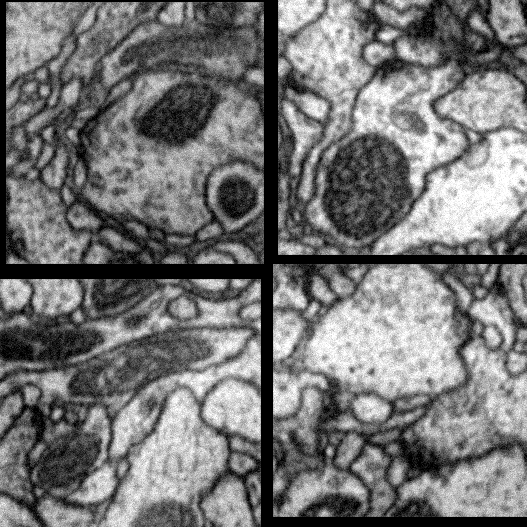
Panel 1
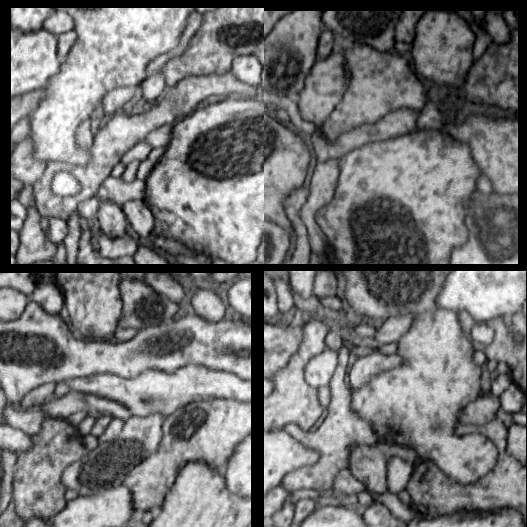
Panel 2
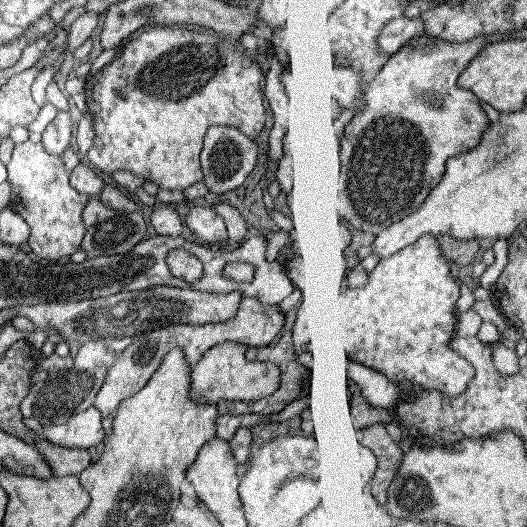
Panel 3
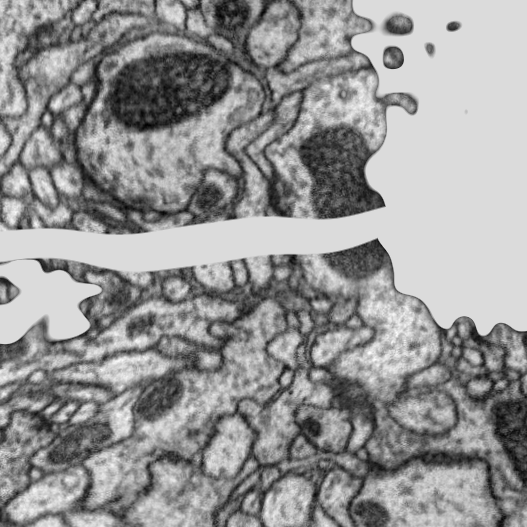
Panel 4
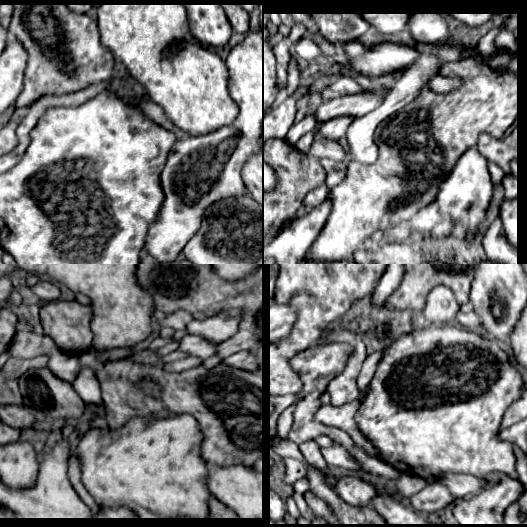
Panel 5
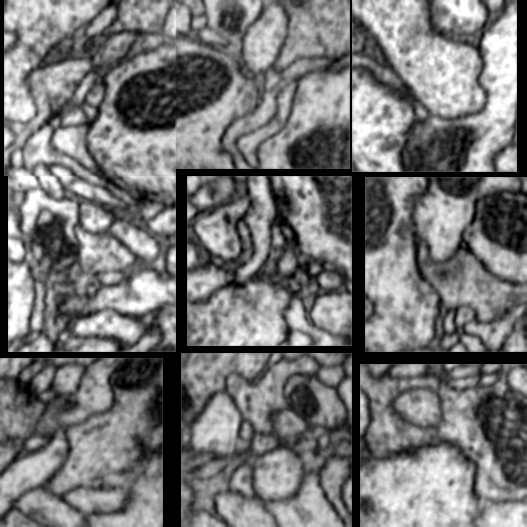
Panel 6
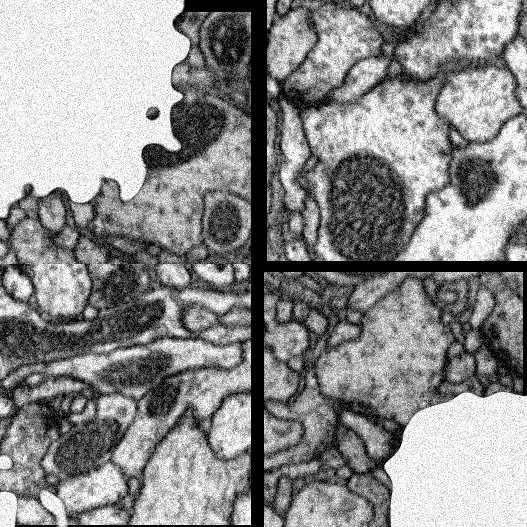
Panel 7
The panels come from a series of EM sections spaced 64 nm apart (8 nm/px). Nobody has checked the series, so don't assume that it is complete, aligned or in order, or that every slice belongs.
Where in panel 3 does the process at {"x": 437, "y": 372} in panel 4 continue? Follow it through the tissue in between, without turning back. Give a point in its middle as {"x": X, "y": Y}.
{"x": 469, "y": 324}

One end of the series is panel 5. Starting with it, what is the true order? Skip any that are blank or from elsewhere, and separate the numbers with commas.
5, 6, 4, 2, 7, 3, 1

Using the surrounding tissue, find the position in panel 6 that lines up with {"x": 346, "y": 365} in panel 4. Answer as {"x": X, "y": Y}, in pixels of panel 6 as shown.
{"x": 346, "y": 330}

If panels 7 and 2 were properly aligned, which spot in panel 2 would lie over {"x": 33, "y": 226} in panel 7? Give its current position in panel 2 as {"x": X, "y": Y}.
{"x": 94, "y": 227}

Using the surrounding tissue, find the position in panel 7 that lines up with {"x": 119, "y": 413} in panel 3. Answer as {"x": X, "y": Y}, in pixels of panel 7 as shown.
{"x": 142, "y": 465}

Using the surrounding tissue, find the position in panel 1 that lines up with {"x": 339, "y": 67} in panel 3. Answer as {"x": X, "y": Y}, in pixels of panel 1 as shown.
{"x": 315, "y": 89}

